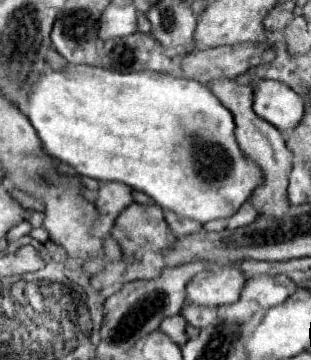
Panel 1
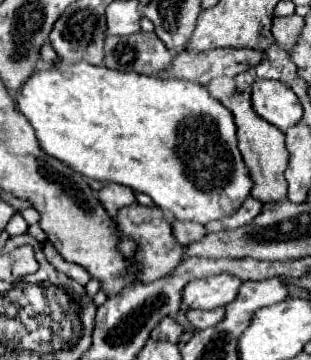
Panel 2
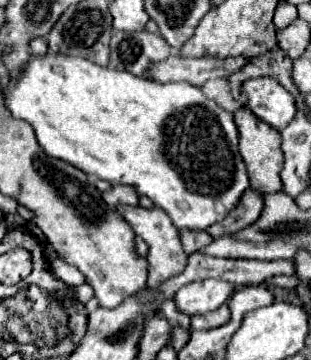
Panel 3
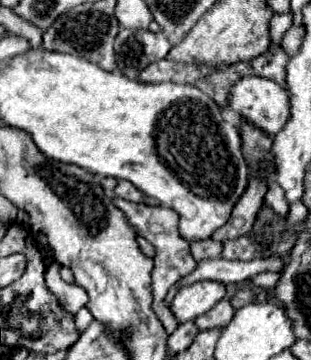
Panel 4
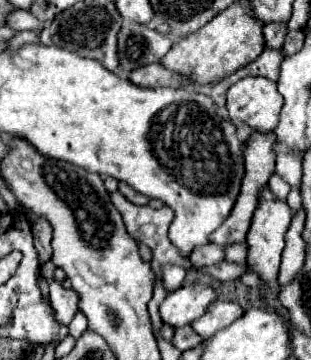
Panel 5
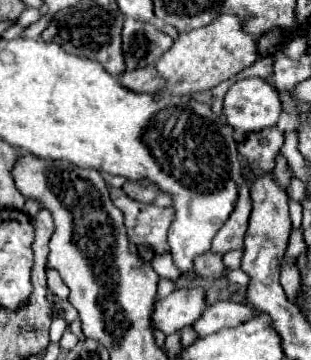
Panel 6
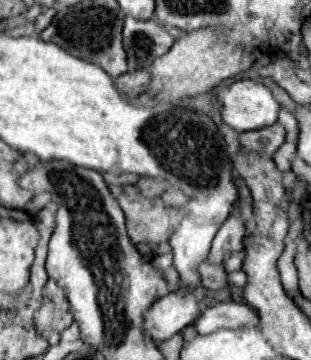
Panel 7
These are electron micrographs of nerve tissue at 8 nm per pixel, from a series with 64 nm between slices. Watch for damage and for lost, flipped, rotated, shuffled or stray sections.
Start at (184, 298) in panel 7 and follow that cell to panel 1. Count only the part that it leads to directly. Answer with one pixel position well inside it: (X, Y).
(219, 284)

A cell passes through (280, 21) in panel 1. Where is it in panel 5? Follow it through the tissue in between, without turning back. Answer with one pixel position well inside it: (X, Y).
(295, 40)

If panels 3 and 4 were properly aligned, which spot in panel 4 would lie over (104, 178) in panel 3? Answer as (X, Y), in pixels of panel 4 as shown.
(104, 176)

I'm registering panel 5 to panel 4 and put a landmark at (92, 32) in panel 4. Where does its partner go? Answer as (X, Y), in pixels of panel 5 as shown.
(91, 29)

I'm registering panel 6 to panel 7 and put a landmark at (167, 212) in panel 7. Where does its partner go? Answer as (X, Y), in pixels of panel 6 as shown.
(167, 212)

